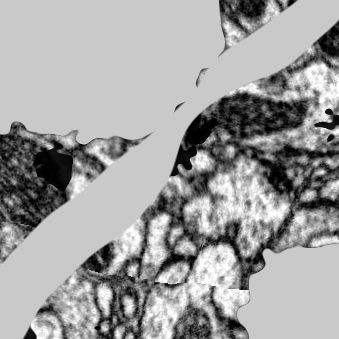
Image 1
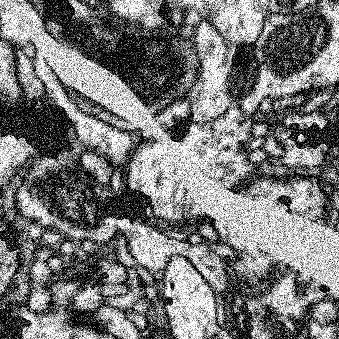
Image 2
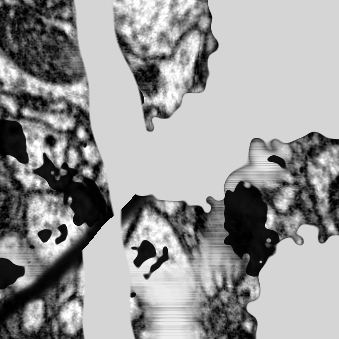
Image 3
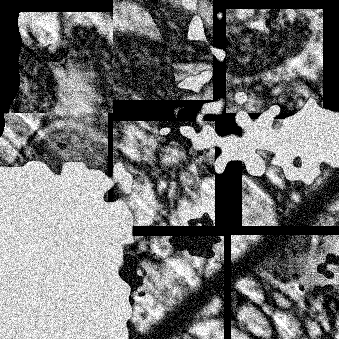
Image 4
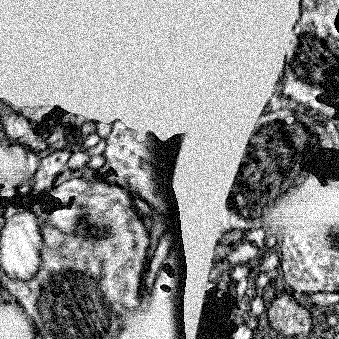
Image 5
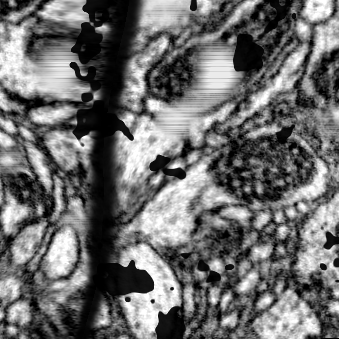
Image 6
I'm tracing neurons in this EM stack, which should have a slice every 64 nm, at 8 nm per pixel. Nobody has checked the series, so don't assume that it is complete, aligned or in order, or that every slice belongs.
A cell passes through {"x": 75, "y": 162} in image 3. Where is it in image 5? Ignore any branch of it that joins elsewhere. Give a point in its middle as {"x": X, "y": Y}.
{"x": 78, "y": 160}

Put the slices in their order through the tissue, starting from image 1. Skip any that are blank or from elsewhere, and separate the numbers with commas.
1, 4, 5, 6, 2, 3

